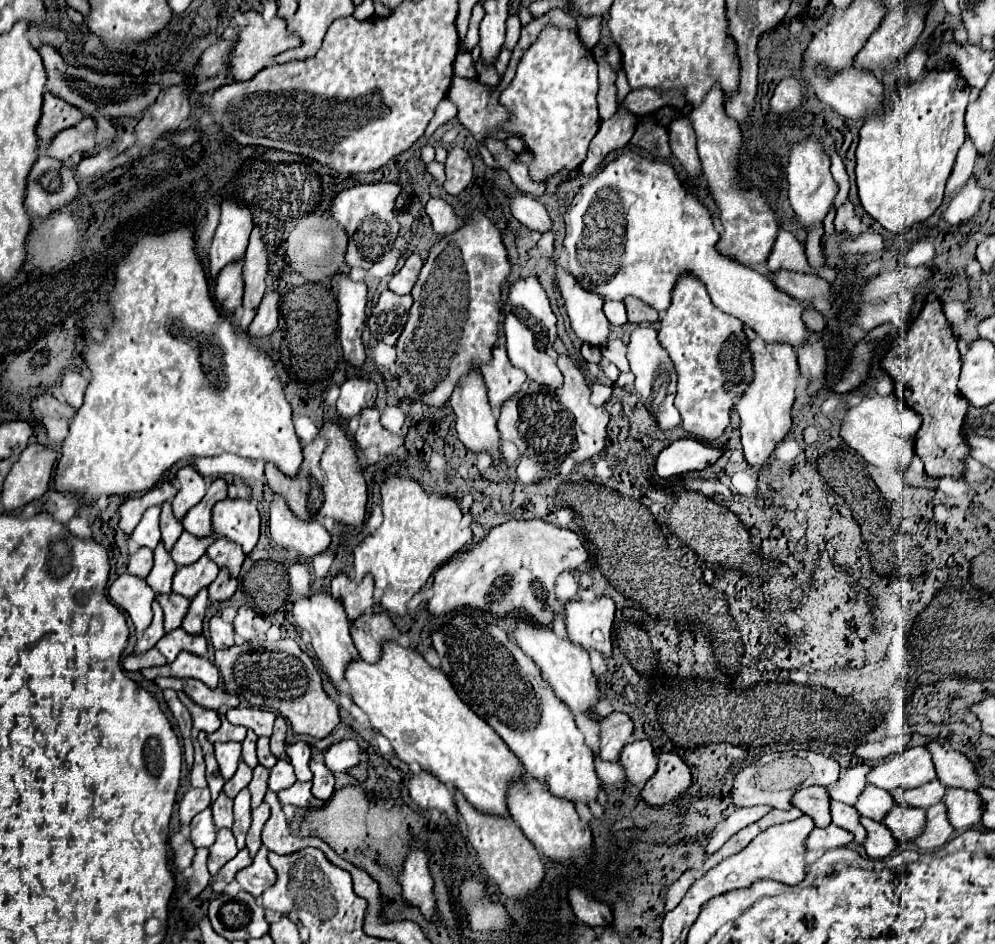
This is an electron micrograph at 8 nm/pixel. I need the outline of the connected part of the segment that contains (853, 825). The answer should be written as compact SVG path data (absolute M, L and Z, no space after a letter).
M831 802L831 816L833 824L849 830L855 836L855 842L863 844L865 842L865 828L861 828L861 814L855 810L855 806L841 804L841 802Z

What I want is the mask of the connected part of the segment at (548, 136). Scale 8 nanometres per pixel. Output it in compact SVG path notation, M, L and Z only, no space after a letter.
M543 28L537 42L523 54L513 82L501 92L499 100L513 114L505 128L521 134L535 156L535 162L529 166L531 176L547 182L547 192L553 194L561 182L559 170L579 168L601 124L597 114L597 62L591 50L571 30Z

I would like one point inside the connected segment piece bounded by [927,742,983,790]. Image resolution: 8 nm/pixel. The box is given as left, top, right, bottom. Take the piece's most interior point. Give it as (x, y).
(954, 769)

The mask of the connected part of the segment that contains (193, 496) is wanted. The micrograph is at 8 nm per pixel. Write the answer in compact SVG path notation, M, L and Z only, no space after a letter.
M193 464L189 466L183 466L179 472L177 472L177 480L181 484L177 496L173 498L173 512L177 518L185 516L189 508L193 508L197 502L201 502L201 498L205 496L205 490L207 490L207 484L203 480L203 476L195 470Z

